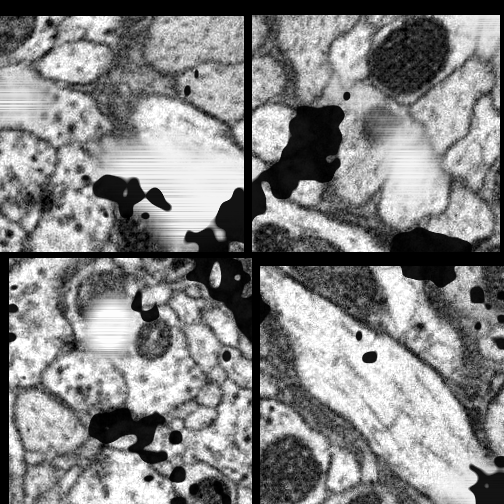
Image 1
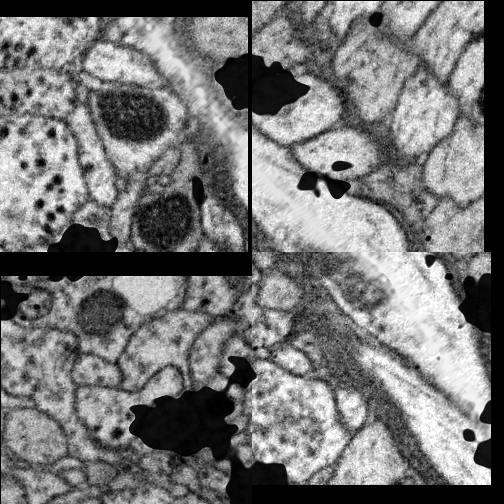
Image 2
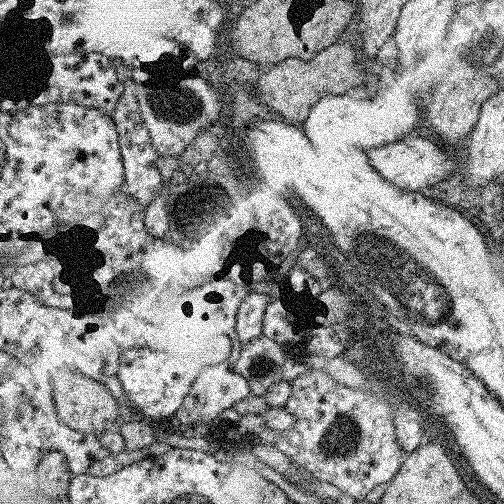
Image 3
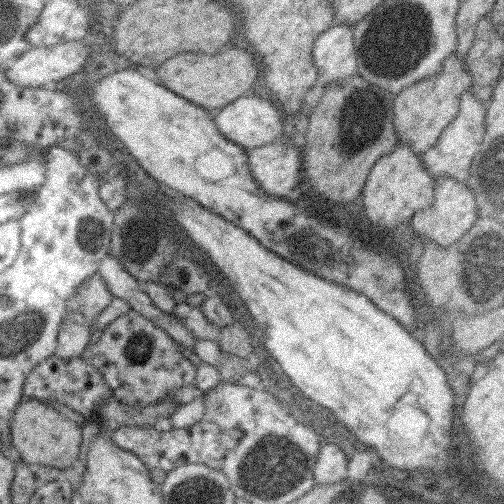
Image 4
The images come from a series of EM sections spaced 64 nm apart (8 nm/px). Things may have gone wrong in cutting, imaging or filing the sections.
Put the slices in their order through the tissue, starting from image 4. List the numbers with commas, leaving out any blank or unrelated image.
4, 1, 3, 2

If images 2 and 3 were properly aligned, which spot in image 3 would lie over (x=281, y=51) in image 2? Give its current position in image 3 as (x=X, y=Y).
(x=349, y=72)

